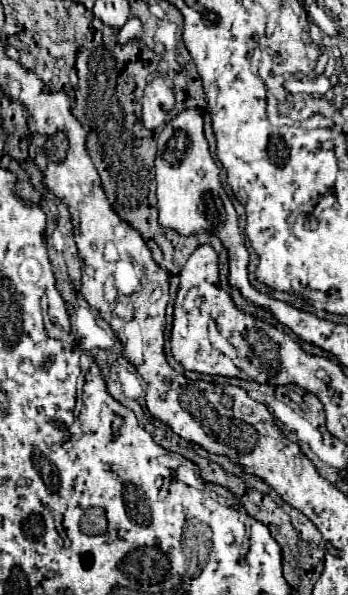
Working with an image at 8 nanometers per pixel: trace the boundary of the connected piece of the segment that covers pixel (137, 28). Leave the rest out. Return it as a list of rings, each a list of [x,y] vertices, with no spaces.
[[[131,17],[127,23],[117,30],[117,43],[124,45],[132,39],[138,38],[142,33],[142,23],[138,18]]]

